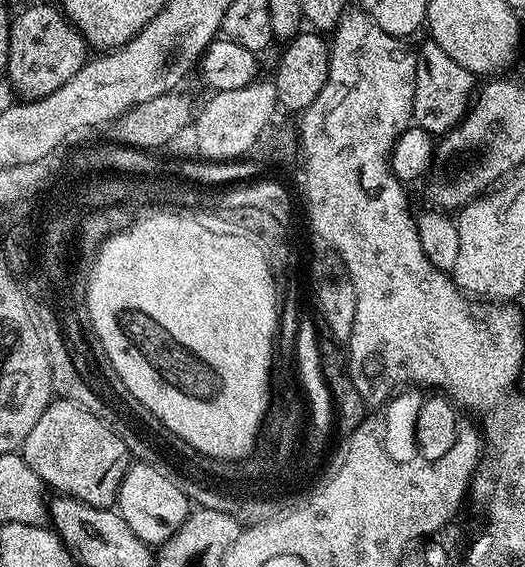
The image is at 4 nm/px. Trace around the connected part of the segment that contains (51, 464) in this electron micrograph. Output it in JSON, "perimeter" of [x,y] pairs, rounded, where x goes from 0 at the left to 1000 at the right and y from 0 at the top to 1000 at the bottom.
{"perimeter":[[[118,700],[107,702],[70,735],[70,750],[55,757],[55,771],[48,771],[40,801],[55,825],[70,834],[70,841],[91,861],[97,859],[120,877],[150,880],[156,887],[168,887],[179,894],[202,894],[206,898],[221,892],[227,878],[227,857],[246,822],[246,790],[221,755],[198,746],[177,728],[170,728],[152,711],[141,711],[137,704]]]}

